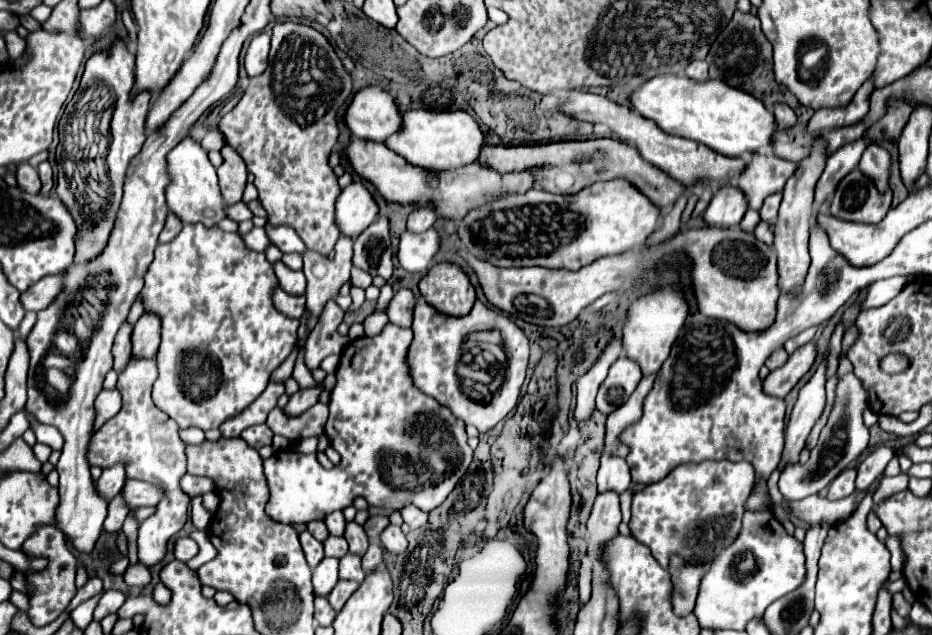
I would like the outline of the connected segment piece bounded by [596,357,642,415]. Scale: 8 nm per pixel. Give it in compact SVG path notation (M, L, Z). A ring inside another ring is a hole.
M624 357L618 359L610 367L608 377L604 379L604 383L598 389L596 407L604 415L610 415L612 411L616 411L620 405L624 405L628 401L628 397L632 395L632 391L636 389L640 379L642 379L642 371L632 359L624 359Z

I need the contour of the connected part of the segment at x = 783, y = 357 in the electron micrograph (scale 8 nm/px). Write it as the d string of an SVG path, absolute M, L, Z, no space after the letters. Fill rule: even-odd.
M778 349L778 351L774 351L770 357L768 357L768 361L766 361L766 367L772 371L772 369L778 369L778 367L782 367L786 361L788 361L788 353L784 351L784 349Z

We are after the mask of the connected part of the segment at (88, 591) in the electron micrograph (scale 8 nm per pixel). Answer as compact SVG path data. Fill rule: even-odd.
M90 577L90 579L86 581L86 585L84 585L82 589L78 589L78 593L76 593L76 599L72 599L72 601L70 601L70 605L68 605L68 611L72 611L76 605L84 603L86 599L90 599L92 595L98 595L98 593L102 593L102 581L100 581L98 577Z

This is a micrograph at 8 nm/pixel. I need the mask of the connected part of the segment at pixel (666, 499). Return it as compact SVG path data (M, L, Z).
M748 461L684 463L672 469L664 481L652 483L634 495L630 533L650 547L652 557L664 569L668 569L672 555L684 555L684 559L704 563L704 571L708 571L712 559L724 547L730 547L736 533L740 533L744 503L754 489L754 477L754 467Z

